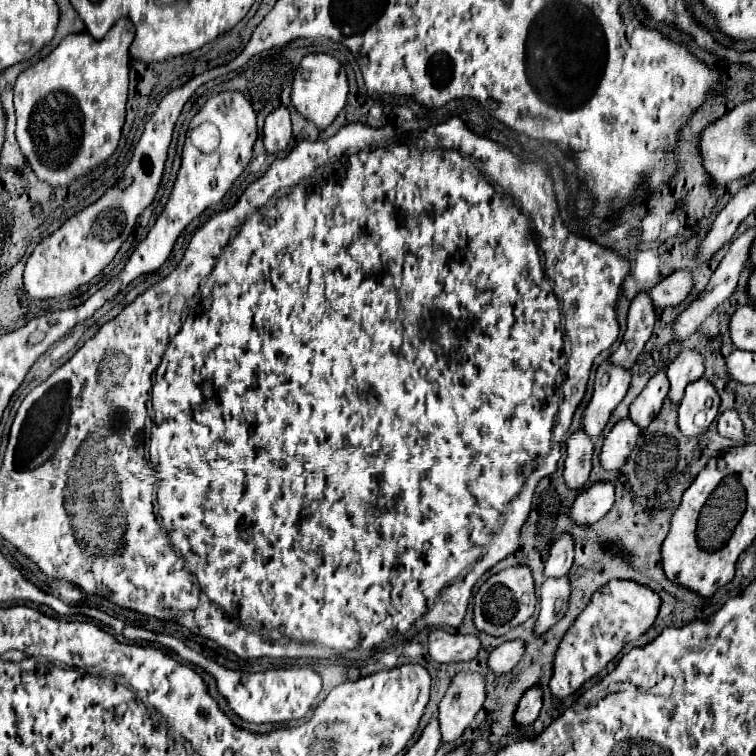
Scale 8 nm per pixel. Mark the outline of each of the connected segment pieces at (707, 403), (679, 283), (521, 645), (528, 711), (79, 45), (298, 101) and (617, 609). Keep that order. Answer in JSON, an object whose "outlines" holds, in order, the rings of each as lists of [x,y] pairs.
{"outlines":[[[[705,376],[685,388],[679,404],[679,428],[685,436],[697,436],[709,428],[719,410],[719,394]]],[[[679,270],[669,274],[655,288],[651,288],[651,298],[655,302],[655,308],[663,310],[667,306],[679,306],[691,294],[693,286],[695,282],[691,270]]],[[[517,638],[517,640],[507,640],[501,646],[497,646],[491,654],[489,654],[489,668],[497,674],[505,674],[511,668],[515,668],[515,664],[521,660],[523,652],[525,652],[527,642]]],[[[535,684],[535,686],[531,686],[525,694],[523,694],[523,698],[521,698],[521,702],[519,702],[519,708],[517,708],[517,712],[515,712],[515,722],[519,724],[519,726],[529,726],[529,724],[533,724],[533,720],[539,716],[539,712],[541,712],[541,706],[543,706],[543,690],[541,690],[541,686],[539,684]]],[[[119,20],[103,40],[87,36],[87,32],[69,34],[43,60],[29,66],[15,84],[17,142],[39,180],[57,186],[69,186],[77,178],[95,170],[115,152],[125,122],[125,104],[129,90],[129,44],[135,28],[129,20]]],[[[319,52],[319,54],[309,54],[301,60],[295,72],[295,80],[293,80],[291,102],[299,110],[301,116],[309,118],[319,128],[327,128],[335,120],[335,116],[343,110],[347,92],[349,92],[349,82],[347,82],[347,72],[341,66],[341,62],[331,54]]],[[[611,580],[603,588],[599,588],[587,608],[577,616],[575,624],[561,638],[559,650],[555,654],[555,668],[551,678],[551,692],[555,698],[565,698],[579,690],[585,680],[593,678],[599,670],[603,670],[613,658],[619,656],[623,646],[633,638],[645,634],[661,606],[661,596],[653,592],[649,586],[639,584],[635,580]]]]}

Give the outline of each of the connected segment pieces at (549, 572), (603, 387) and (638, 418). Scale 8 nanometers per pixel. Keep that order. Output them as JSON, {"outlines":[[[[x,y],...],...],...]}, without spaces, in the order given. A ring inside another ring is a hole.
{"outlines":[[[[565,532],[561,534],[555,544],[549,550],[549,558],[545,562],[545,576],[547,578],[557,578],[557,576],[565,576],[573,564],[573,552],[575,542],[573,542],[573,534]]],[[[609,358],[599,364],[595,374],[593,398],[587,404],[583,416],[583,428],[593,440],[601,434],[611,412],[627,394],[629,384],[631,384],[631,370],[613,364]]],[[[661,368],[643,388],[643,392],[633,400],[631,404],[631,412],[629,418],[639,424],[641,428],[645,428],[661,410],[665,396],[669,392],[669,380],[665,376],[665,368]]]]}

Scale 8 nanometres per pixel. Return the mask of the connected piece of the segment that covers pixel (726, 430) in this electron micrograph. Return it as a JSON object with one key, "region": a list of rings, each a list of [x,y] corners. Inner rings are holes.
{"region":[[[725,410],[721,416],[719,416],[719,432],[725,436],[725,438],[733,438],[737,442],[743,442],[745,440],[745,434],[743,434],[743,422],[737,414],[737,410]]]}

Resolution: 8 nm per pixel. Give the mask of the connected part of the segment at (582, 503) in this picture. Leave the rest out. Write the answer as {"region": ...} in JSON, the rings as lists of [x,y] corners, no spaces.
{"region":[[[595,482],[579,492],[569,516],[577,524],[593,524],[609,512],[613,502],[615,502],[615,484]]]}

